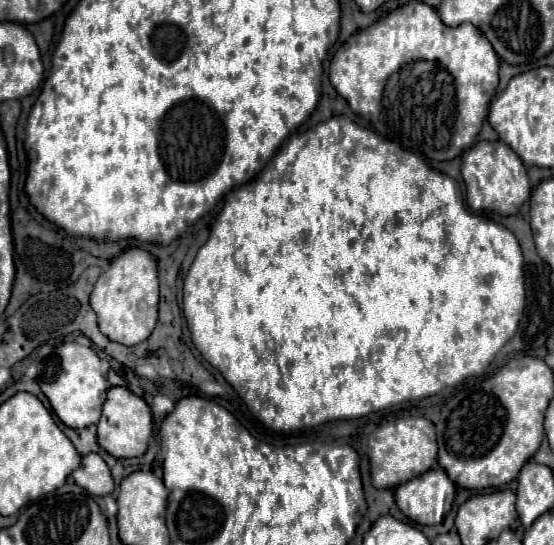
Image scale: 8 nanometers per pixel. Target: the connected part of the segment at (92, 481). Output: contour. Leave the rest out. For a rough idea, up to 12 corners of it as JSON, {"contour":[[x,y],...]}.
{"contour":[[94,454],[82,458],[72,478],[92,496],[114,490],[108,464]]}

